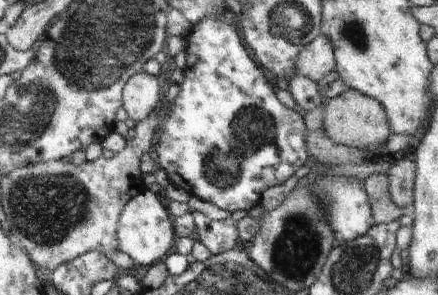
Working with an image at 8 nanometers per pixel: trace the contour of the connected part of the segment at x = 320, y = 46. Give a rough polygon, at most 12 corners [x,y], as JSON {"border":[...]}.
{"border":[[321,33],[298,53],[294,76],[324,79],[336,64]]}

